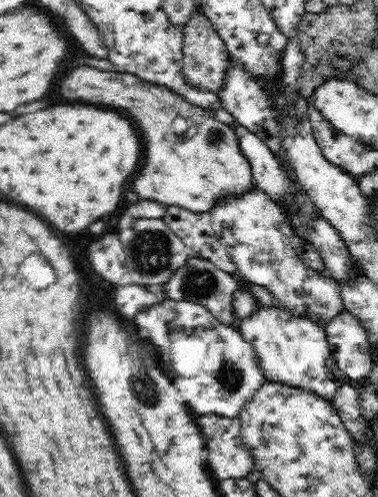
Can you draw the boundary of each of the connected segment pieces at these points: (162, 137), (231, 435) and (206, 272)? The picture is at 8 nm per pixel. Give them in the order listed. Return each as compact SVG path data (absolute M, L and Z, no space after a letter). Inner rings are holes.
M80 66L58 86L60 94L68 100L82 100L92 104L104 104L120 108L122 112L128 110L132 114L130 118L138 118L138 126L142 126L142 134L146 134L146 170L142 170L142 178L138 178L138 186L134 186L134 192L142 200L156 200L166 206L178 206L194 213L209 213L218 206L222 198L230 196L242 196L258 188L252 177L252 166L246 155L240 151L240 141L232 125L222 123L211 112L188 102L182 95L173 91L170 87L153 83L125 72L104 72L88 66ZM176 118L182 118L186 122L186 131L178 134L174 132Z
M197 415L198 428L208 441L208 470L216 481L246 477L254 470L254 457L242 441L240 417Z
M191 257L186 266L178 268L177 274L171 277L166 285L159 288L166 293L166 298L177 301L188 300L204 305L222 324L239 326L238 319L234 315L234 290L240 290L241 287L247 285L214 265L214 263L202 258Z

